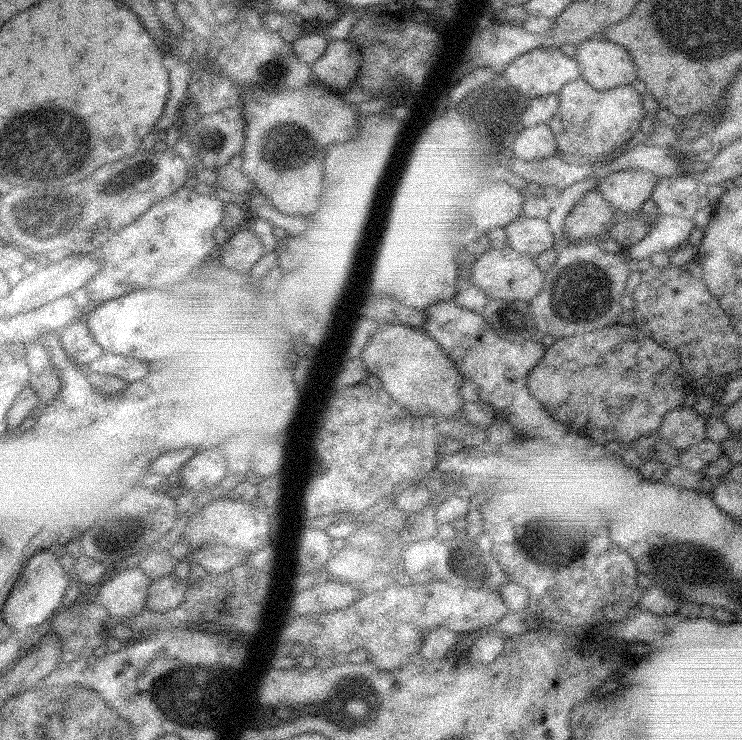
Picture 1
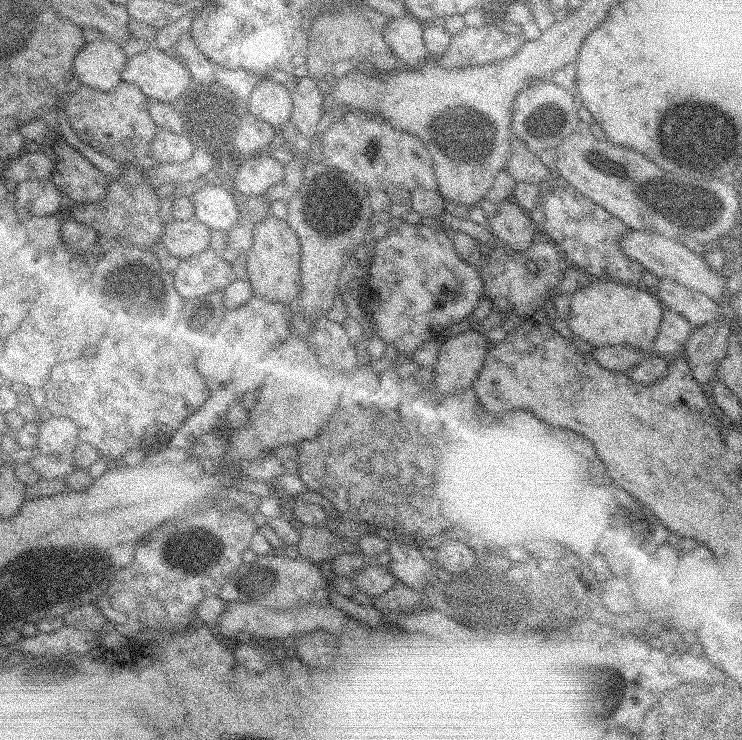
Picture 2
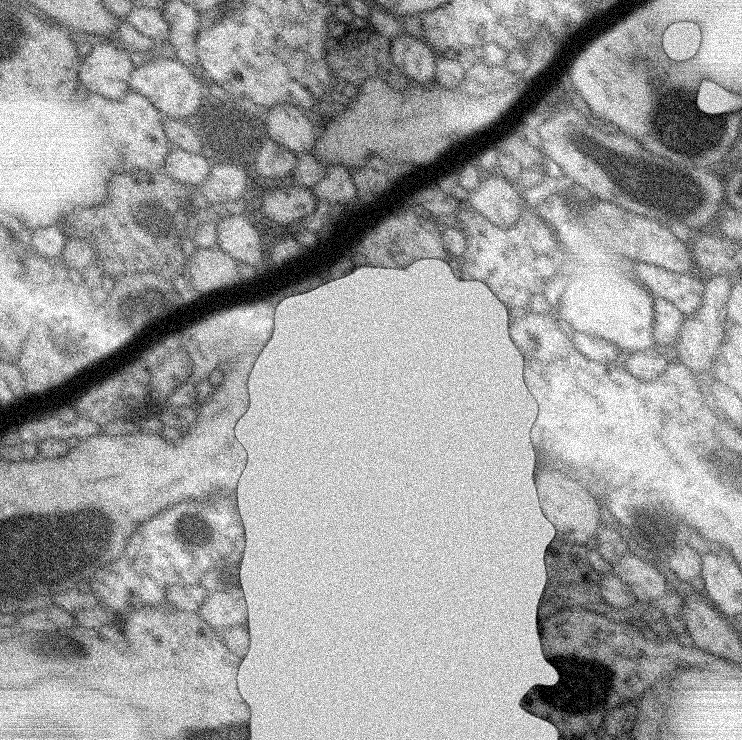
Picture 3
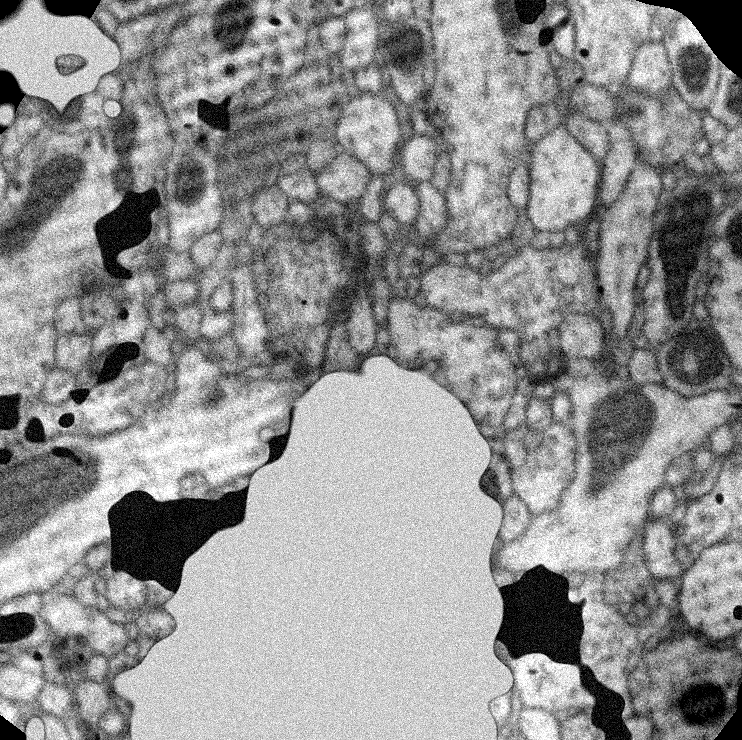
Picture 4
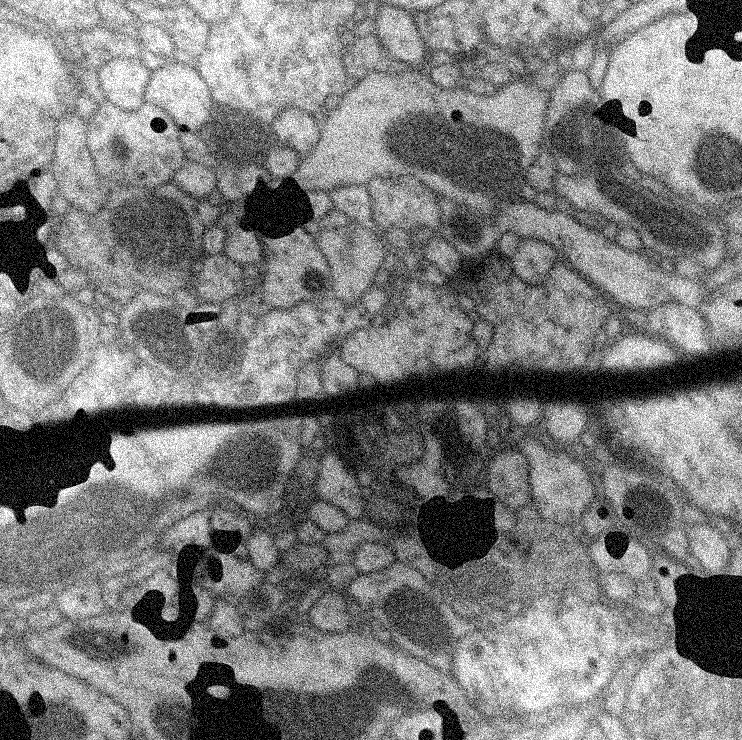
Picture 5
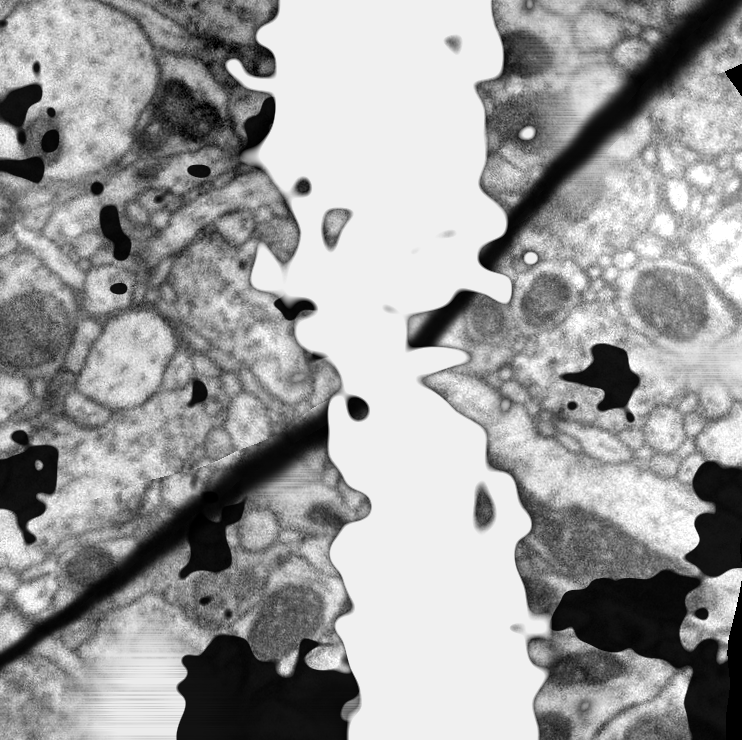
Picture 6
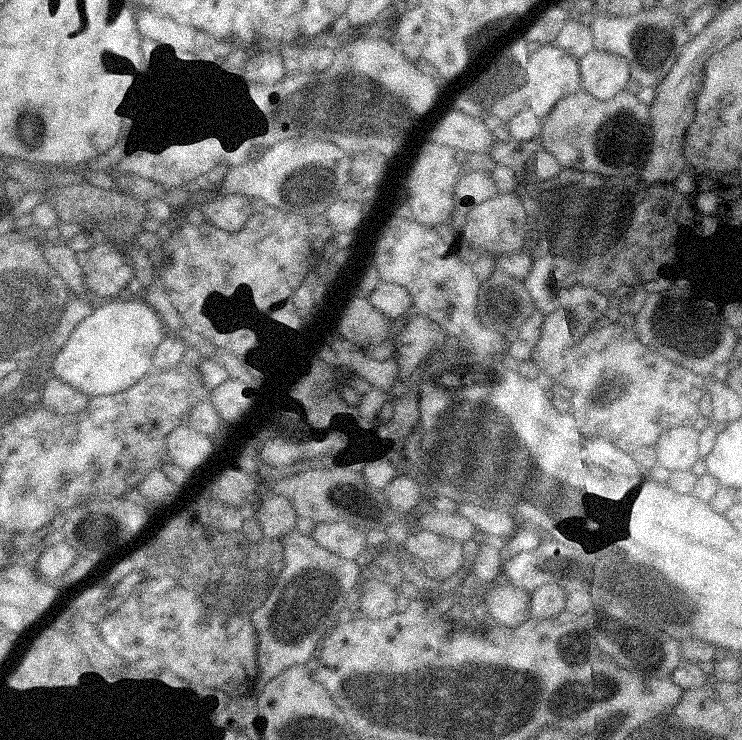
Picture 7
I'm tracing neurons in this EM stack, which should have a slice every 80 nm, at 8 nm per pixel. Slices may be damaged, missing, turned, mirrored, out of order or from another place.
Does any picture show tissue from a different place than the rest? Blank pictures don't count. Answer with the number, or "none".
none

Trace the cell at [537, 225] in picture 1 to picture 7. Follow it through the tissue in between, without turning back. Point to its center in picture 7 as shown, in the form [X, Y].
[497, 227]

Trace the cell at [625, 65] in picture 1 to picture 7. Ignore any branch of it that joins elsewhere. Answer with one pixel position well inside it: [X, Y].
[601, 75]

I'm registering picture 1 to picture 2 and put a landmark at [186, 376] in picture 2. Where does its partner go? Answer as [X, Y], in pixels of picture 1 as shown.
[549, 365]

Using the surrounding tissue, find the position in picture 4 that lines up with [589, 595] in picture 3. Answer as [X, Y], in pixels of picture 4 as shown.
[315, 62]

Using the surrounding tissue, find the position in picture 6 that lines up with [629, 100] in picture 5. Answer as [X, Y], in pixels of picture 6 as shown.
[136, 83]

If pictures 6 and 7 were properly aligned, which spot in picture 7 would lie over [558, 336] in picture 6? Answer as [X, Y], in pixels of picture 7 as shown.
[578, 359]

